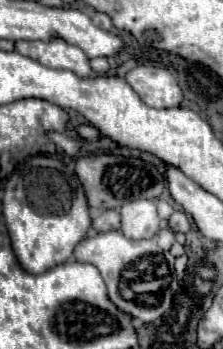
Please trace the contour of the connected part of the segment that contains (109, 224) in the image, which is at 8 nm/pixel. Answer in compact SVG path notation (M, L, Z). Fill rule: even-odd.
M104 210L98 218L92 220L92 226L100 232L120 230L120 212L118 210Z

